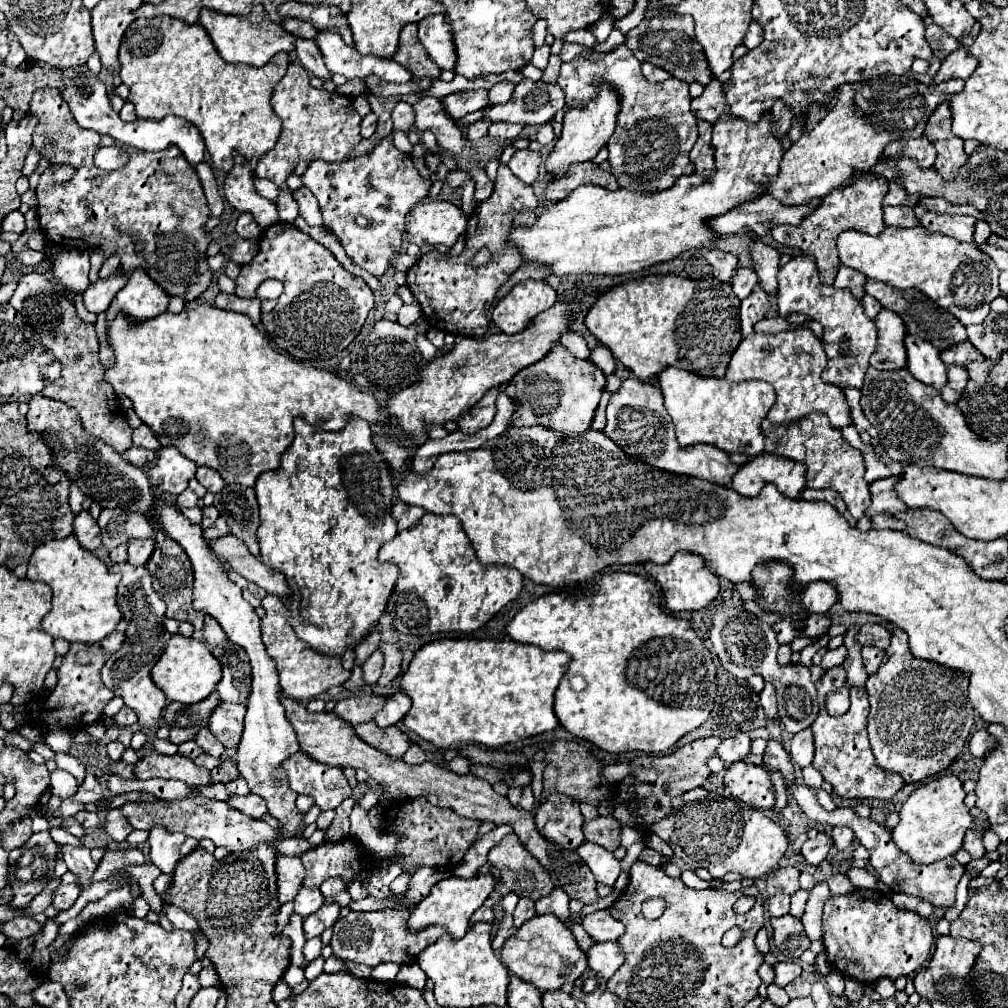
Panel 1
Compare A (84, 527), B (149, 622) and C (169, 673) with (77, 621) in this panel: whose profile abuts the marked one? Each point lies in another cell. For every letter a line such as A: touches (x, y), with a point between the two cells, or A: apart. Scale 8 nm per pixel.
A: touches (80, 544)
B: touches (116, 596)
C: apart

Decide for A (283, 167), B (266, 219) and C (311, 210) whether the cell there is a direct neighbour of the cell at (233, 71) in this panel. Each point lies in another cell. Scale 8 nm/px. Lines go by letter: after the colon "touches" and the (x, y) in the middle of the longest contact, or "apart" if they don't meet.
A: touches (276, 115)
B: touches (241, 156)
C: apart

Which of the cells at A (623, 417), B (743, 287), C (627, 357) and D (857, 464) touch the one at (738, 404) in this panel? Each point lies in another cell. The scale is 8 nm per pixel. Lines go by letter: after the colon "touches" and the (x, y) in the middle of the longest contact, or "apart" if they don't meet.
A: touches (675, 431)
B: apart
C: touches (689, 371)
D: touches (763, 434)

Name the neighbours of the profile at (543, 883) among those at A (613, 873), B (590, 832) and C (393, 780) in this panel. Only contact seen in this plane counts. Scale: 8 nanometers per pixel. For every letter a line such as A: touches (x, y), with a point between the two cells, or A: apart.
A: apart
B: apart
C: touches (534, 855)

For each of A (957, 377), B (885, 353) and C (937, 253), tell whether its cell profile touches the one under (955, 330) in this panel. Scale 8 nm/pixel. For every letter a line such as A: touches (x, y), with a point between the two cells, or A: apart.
A: apart
B: touches (899, 316)
C: touches (924, 295)

